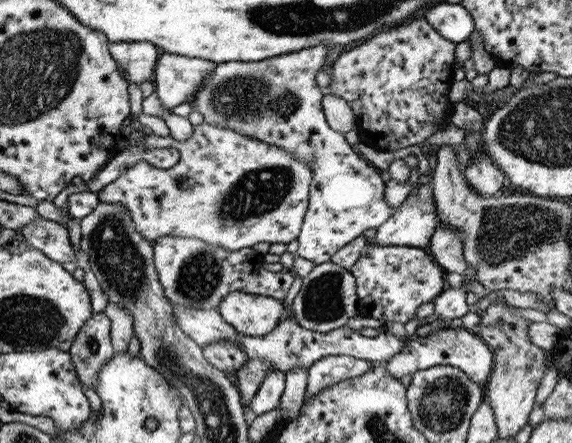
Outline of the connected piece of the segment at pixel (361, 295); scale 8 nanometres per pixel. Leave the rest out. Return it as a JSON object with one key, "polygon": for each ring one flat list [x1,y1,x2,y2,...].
{"polygon":[[368,243,350,268,356,278,358,316,407,323,421,304,434,301,447,288,445,270,426,249,413,246,377,246]]}

